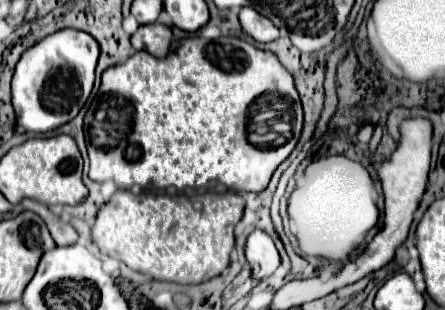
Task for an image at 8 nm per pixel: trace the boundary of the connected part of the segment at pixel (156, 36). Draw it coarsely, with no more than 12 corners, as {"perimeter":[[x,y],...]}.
{"perimeter":[[146,24],[132,34],[132,46],[166,58],[172,30]]}

